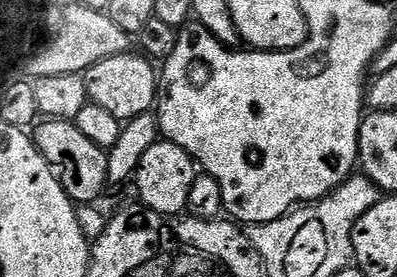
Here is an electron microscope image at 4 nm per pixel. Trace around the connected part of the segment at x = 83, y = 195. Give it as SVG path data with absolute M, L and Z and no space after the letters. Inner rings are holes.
M46 119L33 130L34 146L44 155L44 159L52 167L56 179L64 187L64 191L75 203L94 203L98 196L108 189L108 157L107 150L101 149L92 139L80 132L74 121L55 121Z

